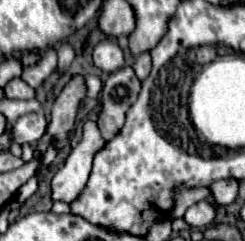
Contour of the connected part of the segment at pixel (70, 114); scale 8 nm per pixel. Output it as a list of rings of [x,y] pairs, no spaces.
[[[72,76],[72,80],[64,86],[64,90],[54,100],[48,132],[38,142],[40,152],[44,152],[52,140],[56,140],[58,148],[68,142],[68,134],[74,128],[78,104],[80,104],[80,100],[84,96],[86,96],[86,80],[84,80],[84,76]]]

